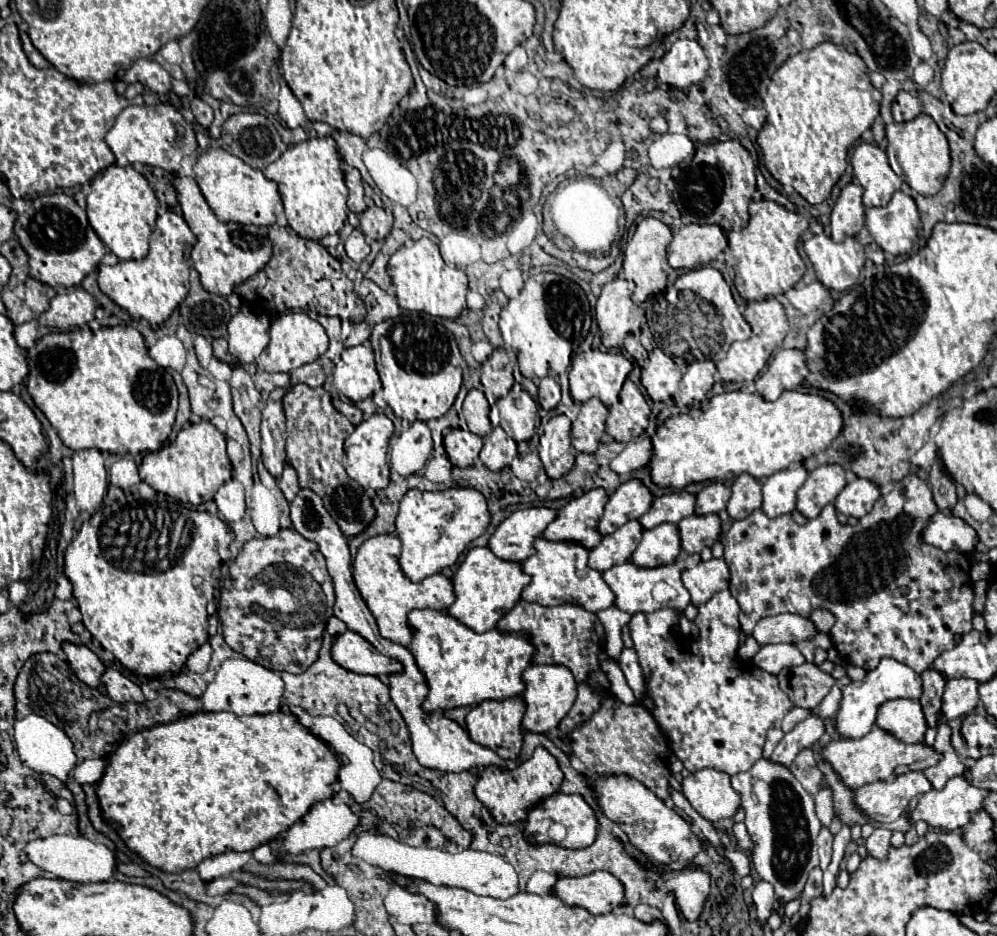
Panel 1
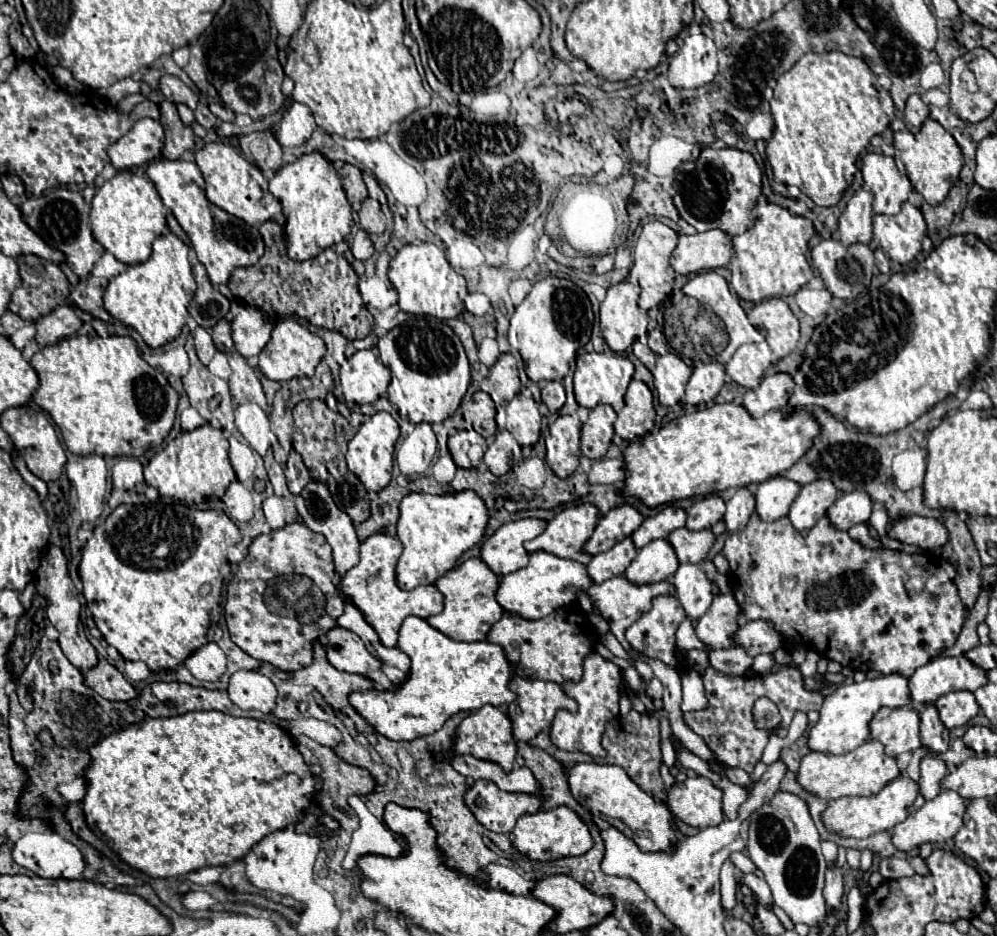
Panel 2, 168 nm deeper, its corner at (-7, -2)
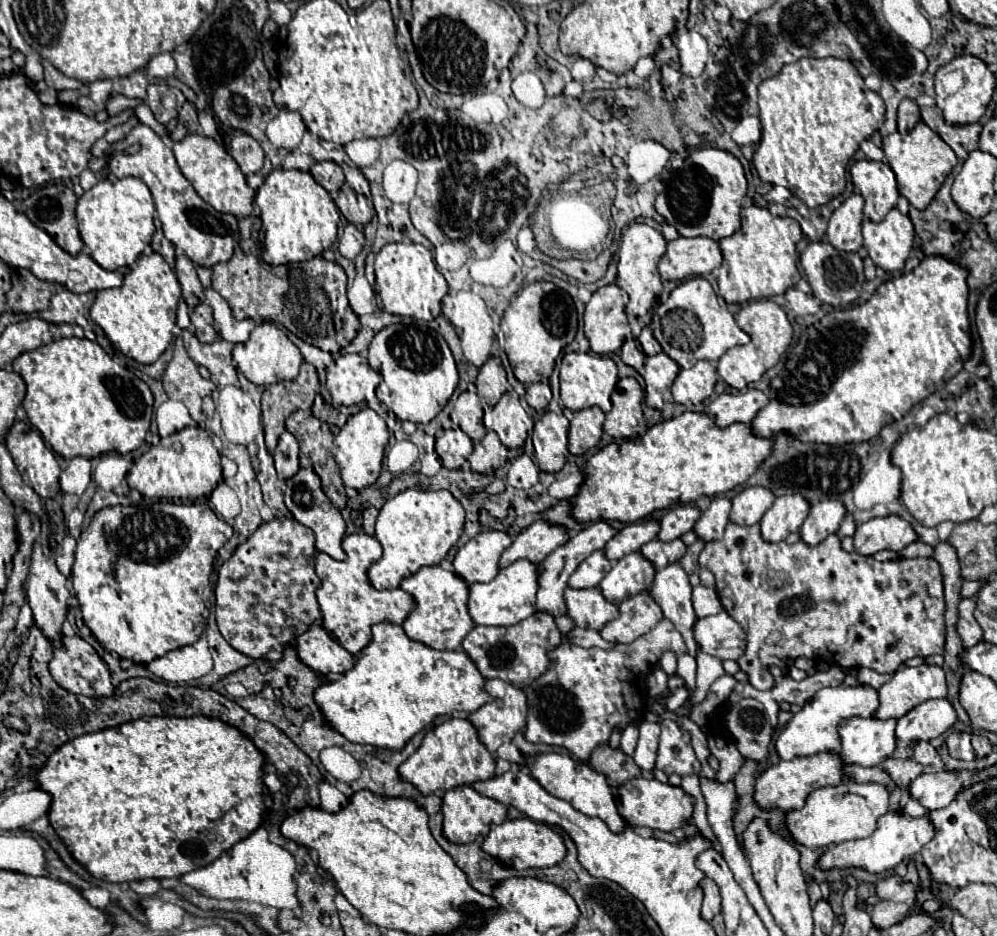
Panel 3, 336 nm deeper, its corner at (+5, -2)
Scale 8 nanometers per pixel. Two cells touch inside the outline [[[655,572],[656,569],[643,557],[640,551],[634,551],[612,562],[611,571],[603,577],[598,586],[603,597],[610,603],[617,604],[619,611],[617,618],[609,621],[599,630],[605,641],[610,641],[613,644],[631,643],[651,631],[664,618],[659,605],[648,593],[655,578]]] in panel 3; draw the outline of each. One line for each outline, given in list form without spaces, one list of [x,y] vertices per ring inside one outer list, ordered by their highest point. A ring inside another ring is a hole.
[[[634,551],[612,562],[612,568],[599,583],[599,590],[610,603],[648,592],[655,578],[656,569],[640,551]]]
[[[648,592],[628,597],[617,604],[619,616],[599,630],[605,641],[628,644],[651,631],[664,618]]]

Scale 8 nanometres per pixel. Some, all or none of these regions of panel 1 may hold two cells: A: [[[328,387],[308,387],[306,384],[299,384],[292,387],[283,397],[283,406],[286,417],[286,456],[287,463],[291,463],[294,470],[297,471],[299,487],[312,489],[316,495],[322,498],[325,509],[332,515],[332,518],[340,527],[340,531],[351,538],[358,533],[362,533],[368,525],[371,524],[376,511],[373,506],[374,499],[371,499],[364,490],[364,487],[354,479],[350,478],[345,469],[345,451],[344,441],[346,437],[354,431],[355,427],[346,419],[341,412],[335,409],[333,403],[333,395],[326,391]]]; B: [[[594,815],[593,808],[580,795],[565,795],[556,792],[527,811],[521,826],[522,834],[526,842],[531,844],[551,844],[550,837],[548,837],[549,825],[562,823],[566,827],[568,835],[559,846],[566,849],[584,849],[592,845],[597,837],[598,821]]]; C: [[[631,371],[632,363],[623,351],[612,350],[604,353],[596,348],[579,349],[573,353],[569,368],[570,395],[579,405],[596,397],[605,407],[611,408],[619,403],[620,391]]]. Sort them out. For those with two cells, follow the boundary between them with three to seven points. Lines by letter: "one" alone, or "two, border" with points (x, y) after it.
A: one
B: one
C: one

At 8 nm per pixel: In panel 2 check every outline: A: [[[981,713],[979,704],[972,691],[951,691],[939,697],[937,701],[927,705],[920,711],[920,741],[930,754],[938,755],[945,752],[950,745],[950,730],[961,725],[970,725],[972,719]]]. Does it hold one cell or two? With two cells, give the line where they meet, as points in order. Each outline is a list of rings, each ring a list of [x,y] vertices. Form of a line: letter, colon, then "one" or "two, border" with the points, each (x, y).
A: two, border (934, 701), (939, 719), (944, 726), (950, 729)

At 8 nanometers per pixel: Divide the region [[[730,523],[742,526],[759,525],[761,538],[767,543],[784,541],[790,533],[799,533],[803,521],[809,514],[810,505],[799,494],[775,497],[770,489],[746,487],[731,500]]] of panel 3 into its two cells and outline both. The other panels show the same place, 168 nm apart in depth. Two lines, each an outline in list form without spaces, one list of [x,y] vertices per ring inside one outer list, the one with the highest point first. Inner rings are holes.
[[[759,486],[746,487],[740,490],[731,500],[730,523],[742,526],[759,524],[763,514],[771,507],[775,498],[770,489]]]
[[[799,494],[776,497],[759,521],[761,538],[767,543],[784,541],[790,533],[799,533],[810,505]]]

